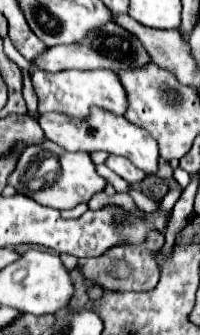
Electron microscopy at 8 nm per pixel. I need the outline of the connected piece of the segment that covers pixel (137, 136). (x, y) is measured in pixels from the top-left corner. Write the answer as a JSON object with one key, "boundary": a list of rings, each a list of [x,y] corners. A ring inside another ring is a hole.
{"boundary":[[[92,109],[92,115],[88,117],[88,121],[76,121],[62,113],[44,113],[44,115],[40,115],[38,123],[40,123],[44,135],[50,141],[64,147],[66,151],[88,151],[88,153],[106,151],[106,153],[122,155],[122,157],[130,159],[138,169],[146,171],[148,177],[158,173],[158,143],[152,139],[152,135],[148,135],[148,131],[132,125],[124,117],[116,117],[102,109]],[[76,129],[84,129],[84,131],[76,131]]]}

